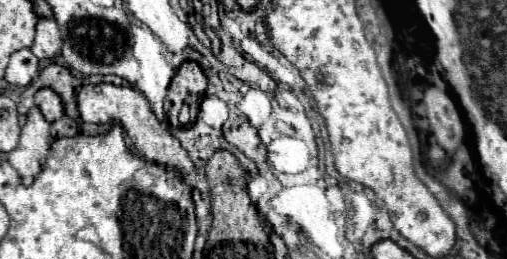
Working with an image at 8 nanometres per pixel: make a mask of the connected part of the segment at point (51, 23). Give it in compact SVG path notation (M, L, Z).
M39 18L35 28L35 42L31 46L31 52L37 58L53 58L61 50L61 34L57 28L57 22L53 18Z

